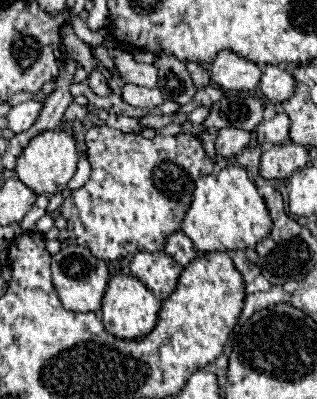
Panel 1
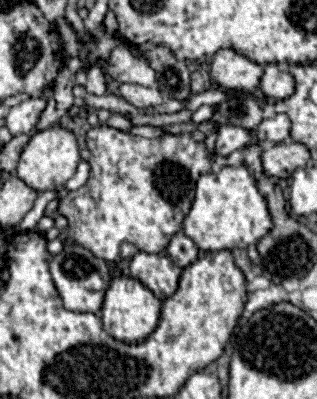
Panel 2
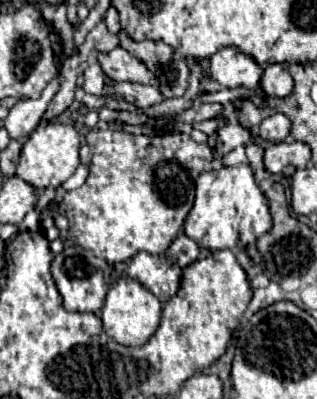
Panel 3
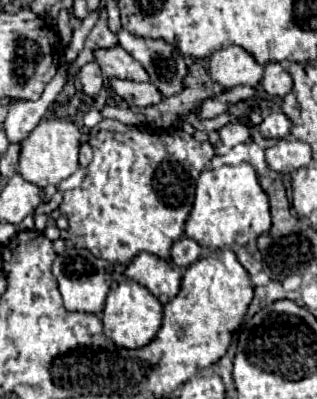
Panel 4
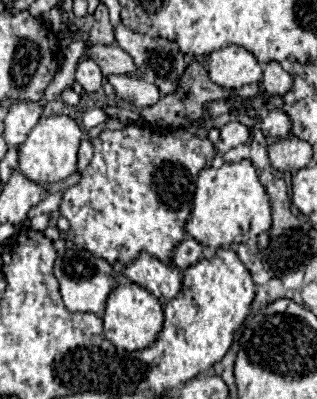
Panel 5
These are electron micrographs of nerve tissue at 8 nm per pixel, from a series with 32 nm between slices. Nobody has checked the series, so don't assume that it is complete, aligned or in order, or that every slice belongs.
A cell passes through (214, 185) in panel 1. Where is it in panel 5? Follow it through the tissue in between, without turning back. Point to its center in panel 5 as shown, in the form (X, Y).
(231, 206)

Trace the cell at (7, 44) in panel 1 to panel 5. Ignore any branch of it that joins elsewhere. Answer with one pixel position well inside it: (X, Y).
(7, 57)

